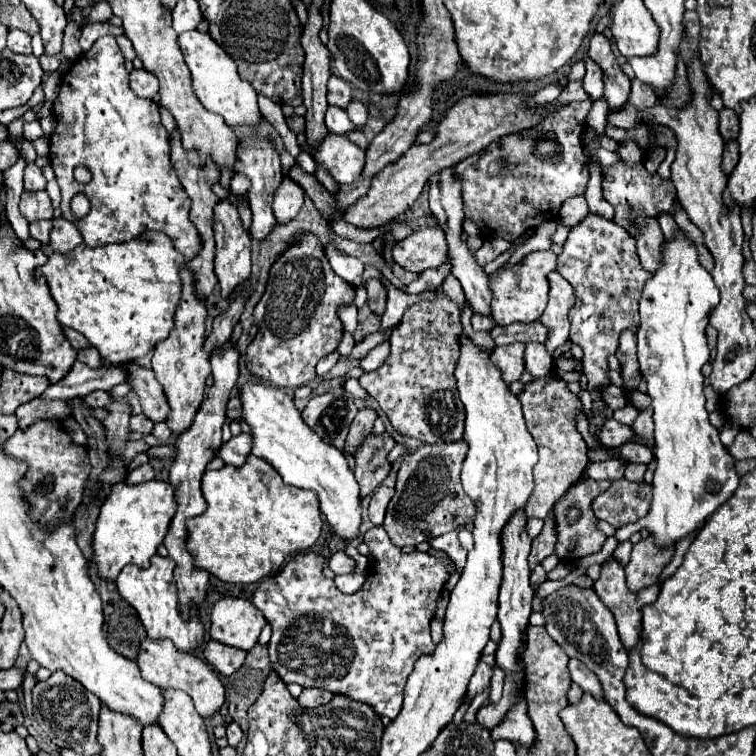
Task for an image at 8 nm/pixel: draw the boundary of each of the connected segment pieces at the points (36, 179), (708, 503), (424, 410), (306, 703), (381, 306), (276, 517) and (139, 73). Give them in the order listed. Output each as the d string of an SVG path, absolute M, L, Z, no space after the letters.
M28 163L24 169L24 189L26 191L40 191L46 187L46 177L42 169L34 163Z
M676 229L674 237L662 243L662 263L660 263L660 267L656 269L656 273L652 273L652 277L650 277L650 279L646 281L646 285L644 285L644 291L642 291L642 297L640 297L640 329L638 329L638 361L640 361L640 373L644 375L644 379L646 379L646 383L648 383L648 395L652 397L654 423L656 423L656 431L654 431L656 449L654 449L654 453L656 453L656 461L658 461L658 467L656 467L656 471L654 471L654 481L652 481L652 507L650 507L648 515L642 517L638 523L640 523L644 529L648 529L648 531L652 533L652 537L656 539L656 543L662 545L662 547L674 545L676 541L680 541L680 539L686 537L688 533L700 529L702 523L706 521L706 517L710 517L722 503L726 503L726 501L732 497L732 493L736 491L738 481L740 481L740 477L738 477L738 473L736 473L736 469L734 469L734 459L724 451L724 445L722 445L722 441L720 441L718 429L712 427L710 421L708 421L708 411L706 411L706 407L704 407L704 393L702 393L702 389L704 389L702 365L710 361L710 349L708 349L708 345L706 345L706 333L704 333L704 329L706 329L706 325L708 325L708 315L710 315L710 311L712 311L712 309L718 305L718 301L720 301L718 295L720 295L720 293L718 293L718 289L716 289L716 285L714 285L714 281L712 281L712 275L700 265L698 251L696 251L696 243L688 237L688 233L686 233L684 229Z
M436 289L438 297L434 301L420 301L412 305L400 327L390 335L390 357L376 371L364 373L360 385L380 403L382 411L388 415L390 423L404 435L420 439L424 443L454 443L464 435L464 405L456 393L456 361L460 357L458 337L462 333L460 309L448 297L442 295L442 289Z
M304 689L298 697L298 703L302 707L320 707L324 703L328 703L334 695L328 693L328 691L322 691L322 689Z
M368 279L366 281L366 289L368 289L368 305L374 313L382 315L386 309L386 289L378 279Z
M248 455L242 467L224 465L218 471L206 471L202 477L202 493L208 503L208 509L186 521L188 527L188 551L192 551L196 567L206 569L228 583L256 583L270 573L276 573L290 557L310 549L322 533L322 513L316 493L296 487L286 487L282 477L266 465L264 459Z
M134 69L130 73L130 87L138 97L154 99L158 93L158 79L156 75L148 73L146 69Z

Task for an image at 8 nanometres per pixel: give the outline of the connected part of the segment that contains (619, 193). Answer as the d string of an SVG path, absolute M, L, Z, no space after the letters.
M634 141L619 142L620 151L618 155L622 157L622 163L602 167L604 181L602 181L602 191L608 203L616 209L614 221L622 225L630 235L636 235L634 231L634 217L636 215L648 215L648 217L658 217L660 213L674 213L674 201L676 201L676 189L672 181L664 181L658 175L650 175L644 169L644 149L638 147Z

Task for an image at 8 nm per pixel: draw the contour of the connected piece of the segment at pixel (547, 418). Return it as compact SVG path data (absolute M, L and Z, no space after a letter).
M550 371L548 377L534 377L530 383L524 385L524 389L516 397L522 405L528 431L534 435L540 453L540 459L534 465L536 485L524 511L526 517L544 519L550 507L566 493L568 487L572 487L578 481L584 467L588 465L588 445L576 429L576 417L584 413L584 407L578 395L574 395L568 389L568 383L560 379L556 371Z

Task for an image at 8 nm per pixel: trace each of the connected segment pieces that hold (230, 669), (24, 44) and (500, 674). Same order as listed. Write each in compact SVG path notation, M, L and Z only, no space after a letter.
M210 639L206 643L204 649L204 657L206 661L222 675L232 675L236 669L240 669L240 665L246 659L246 651L242 649L232 649L230 645L224 645L220 641Z
M10 29L8 33L8 49L14 53L22 53L22 55L30 55L32 53L32 45L30 45L30 35L18 29Z
M494 667L494 677L492 677L492 685L490 685L490 703L498 703L502 697L502 687L504 687L504 671Z

